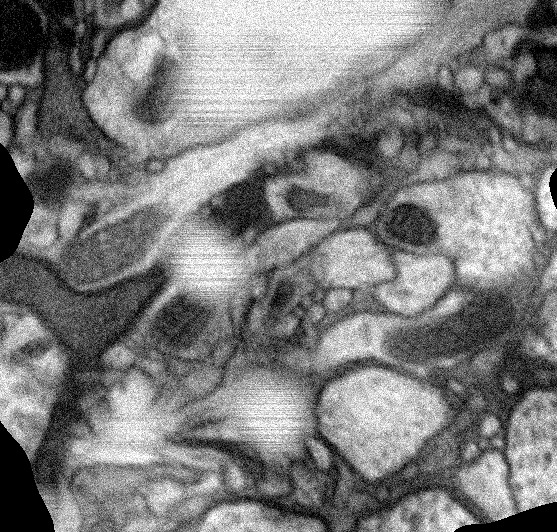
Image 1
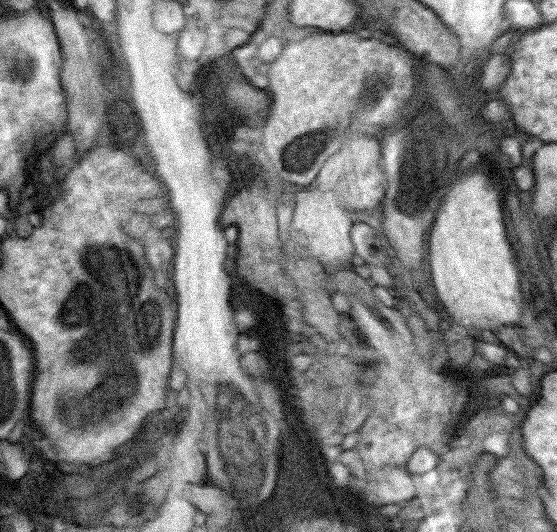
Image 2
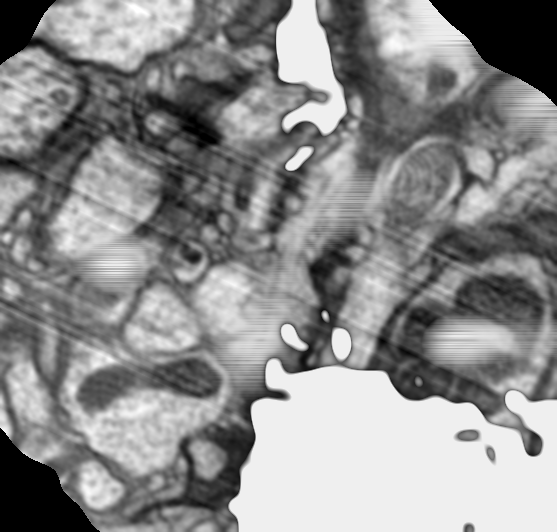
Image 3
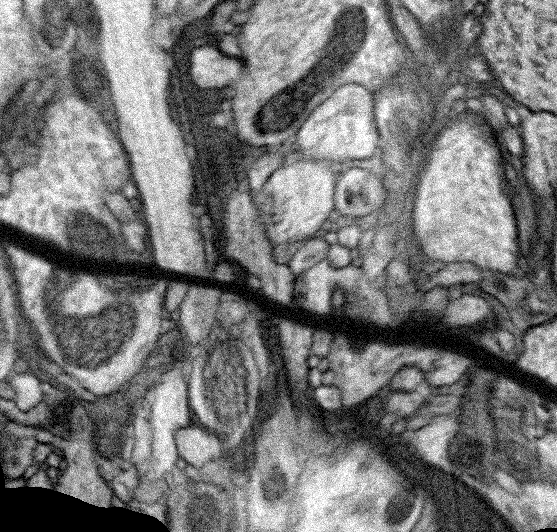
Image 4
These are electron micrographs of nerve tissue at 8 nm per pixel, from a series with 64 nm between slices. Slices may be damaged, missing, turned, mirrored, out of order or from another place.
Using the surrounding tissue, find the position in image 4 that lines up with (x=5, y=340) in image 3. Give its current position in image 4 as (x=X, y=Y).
(x=449, y=20)

